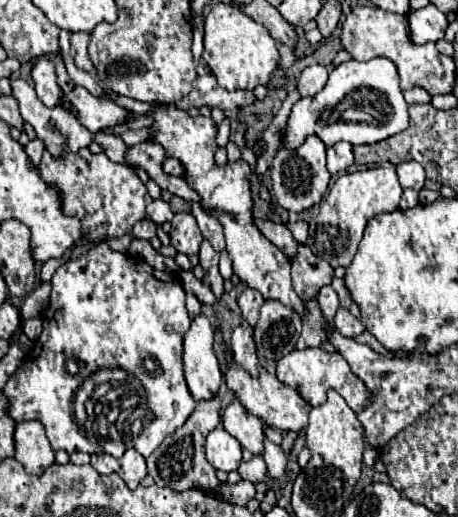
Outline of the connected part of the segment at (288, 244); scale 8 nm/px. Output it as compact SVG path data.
M253 217L253 223L259 227L259 231L271 239L285 255L293 257L297 253L297 241L293 239L291 231L285 227L285 225L277 225L273 221L265 221L265 219L259 219L259 217Z

